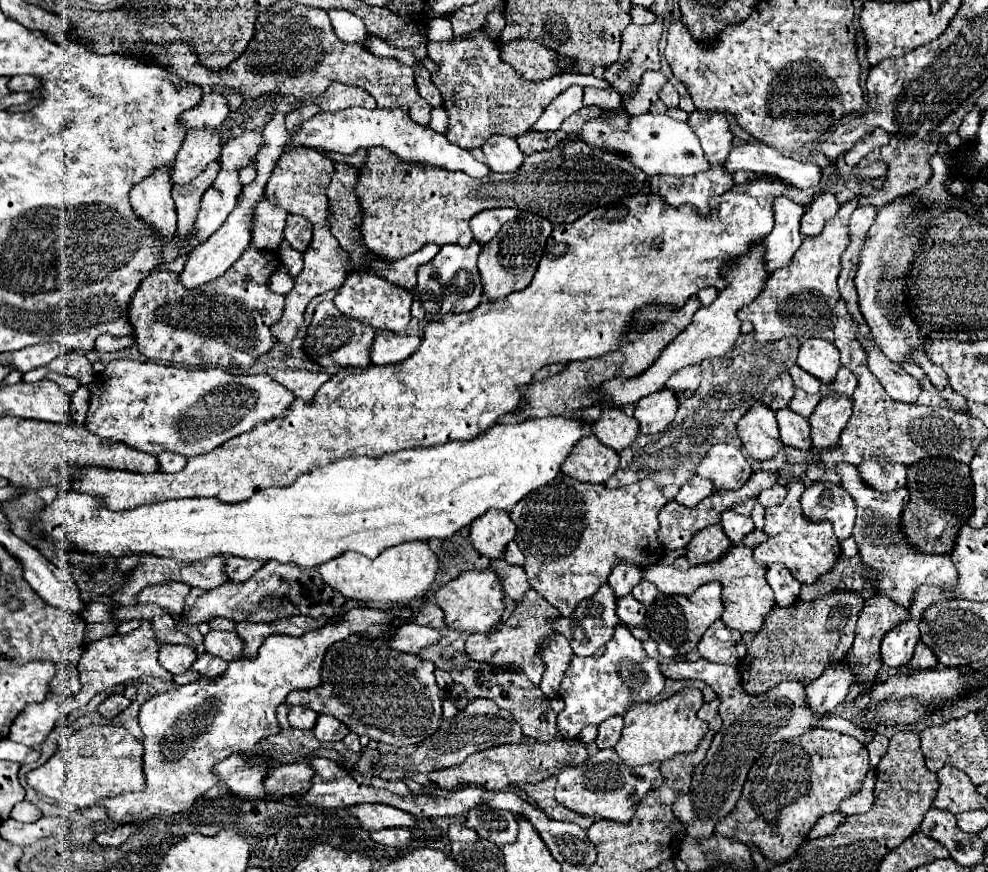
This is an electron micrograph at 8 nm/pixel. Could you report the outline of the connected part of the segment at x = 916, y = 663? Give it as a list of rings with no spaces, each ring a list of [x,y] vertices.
[[[919,642],[917,648],[915,648],[915,654],[913,658],[907,662],[907,668],[913,668],[913,670],[923,670],[923,668],[937,668],[937,656],[923,644]]]

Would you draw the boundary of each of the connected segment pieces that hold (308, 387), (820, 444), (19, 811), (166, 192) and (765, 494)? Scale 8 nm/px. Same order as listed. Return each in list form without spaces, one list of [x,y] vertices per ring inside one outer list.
[[[269,368],[267,374],[273,376],[273,380],[283,384],[285,388],[289,388],[301,400],[311,400],[315,392],[331,378],[331,374],[327,372],[309,372],[309,370],[293,370],[293,368],[285,368],[285,370]]]
[[[823,396],[817,404],[815,412],[809,416],[811,424],[811,442],[813,448],[823,452],[837,444],[841,428],[845,428],[845,420],[849,420],[851,400],[849,396]]]
[[[23,800],[23,802],[15,804],[15,808],[11,810],[11,818],[21,820],[21,822],[33,822],[33,820],[41,818],[41,812],[33,804],[29,804],[29,802]]]
[[[159,168],[155,174],[137,184],[131,192],[135,216],[161,240],[171,242],[175,236],[175,204],[171,198],[171,168]]]
[[[771,486],[771,488],[763,490],[763,492],[757,496],[757,502],[759,502],[763,508],[769,508],[769,506],[781,504],[783,498],[785,498],[785,486]]]

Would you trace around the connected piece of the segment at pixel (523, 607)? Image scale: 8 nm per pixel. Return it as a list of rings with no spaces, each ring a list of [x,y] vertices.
[[[531,588],[525,592],[523,600],[517,602],[511,616],[505,622],[499,622],[495,630],[491,630],[489,634],[471,634],[465,642],[465,654],[471,660],[487,662],[491,666],[515,664],[517,668],[521,668],[525,672],[525,676],[533,682],[533,686],[539,686],[541,674],[543,674],[543,664],[541,664],[541,658],[537,656],[537,644],[541,642],[543,636],[553,632],[549,628],[549,624],[545,622],[547,618],[553,618],[553,616],[559,616],[559,612]]]

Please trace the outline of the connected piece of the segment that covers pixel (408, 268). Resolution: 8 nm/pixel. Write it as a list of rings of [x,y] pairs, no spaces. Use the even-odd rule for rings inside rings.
[[[427,244],[421,250],[399,258],[399,260],[391,260],[391,262],[373,262],[365,272],[373,272],[377,276],[387,278],[397,286],[413,290],[417,285],[417,268],[421,264],[427,264],[429,260],[433,260],[439,252],[439,246],[435,244]]]

